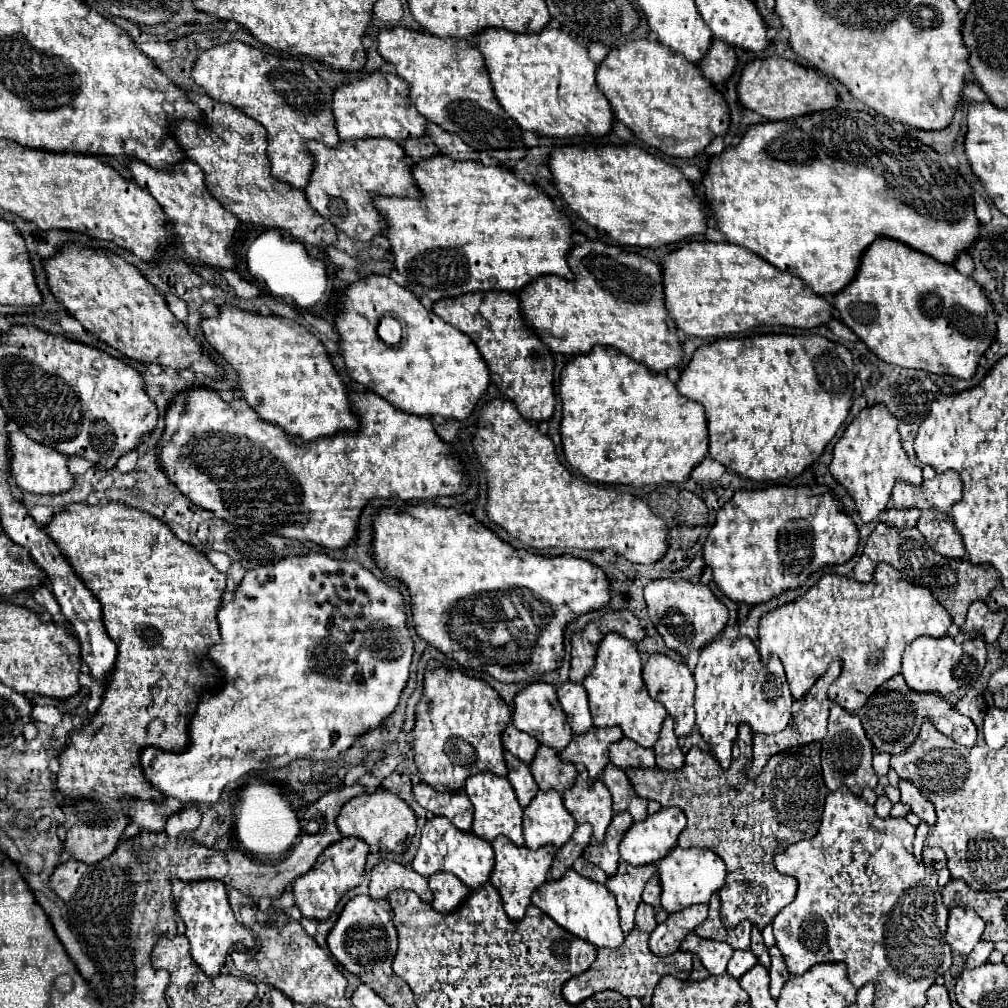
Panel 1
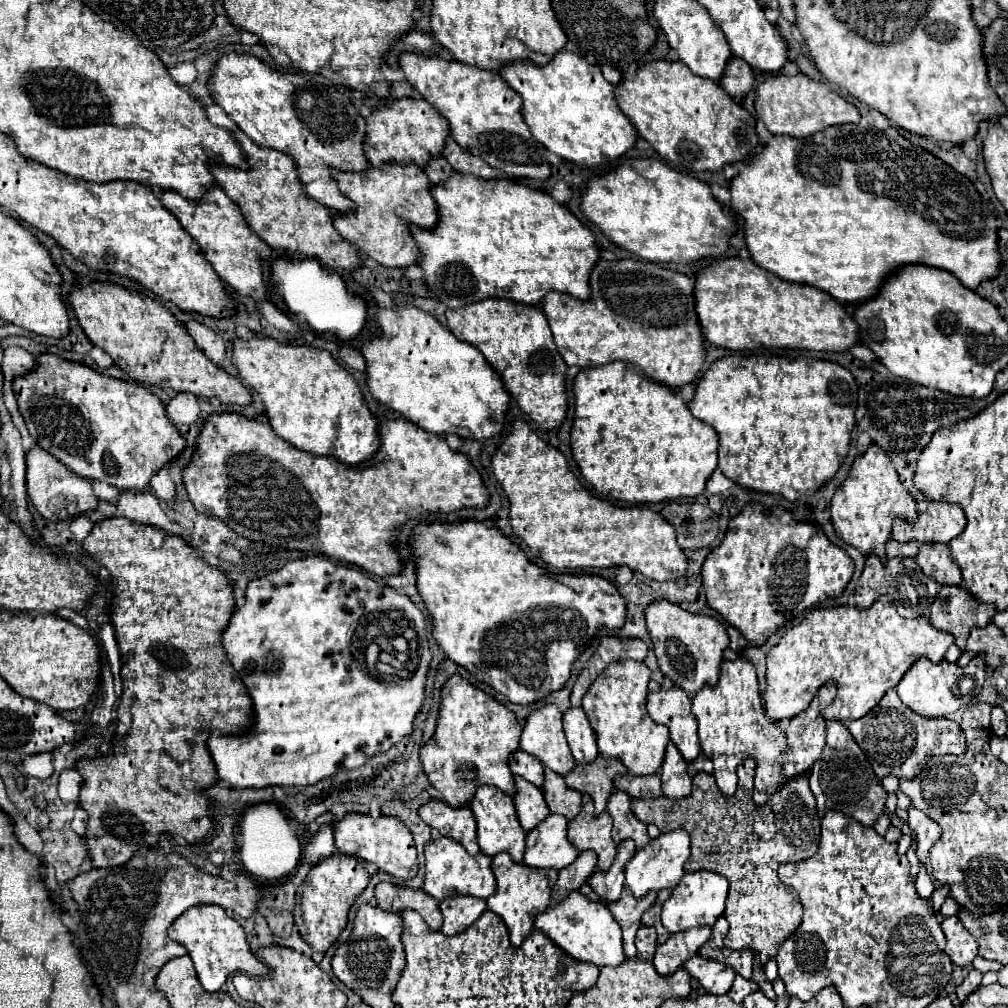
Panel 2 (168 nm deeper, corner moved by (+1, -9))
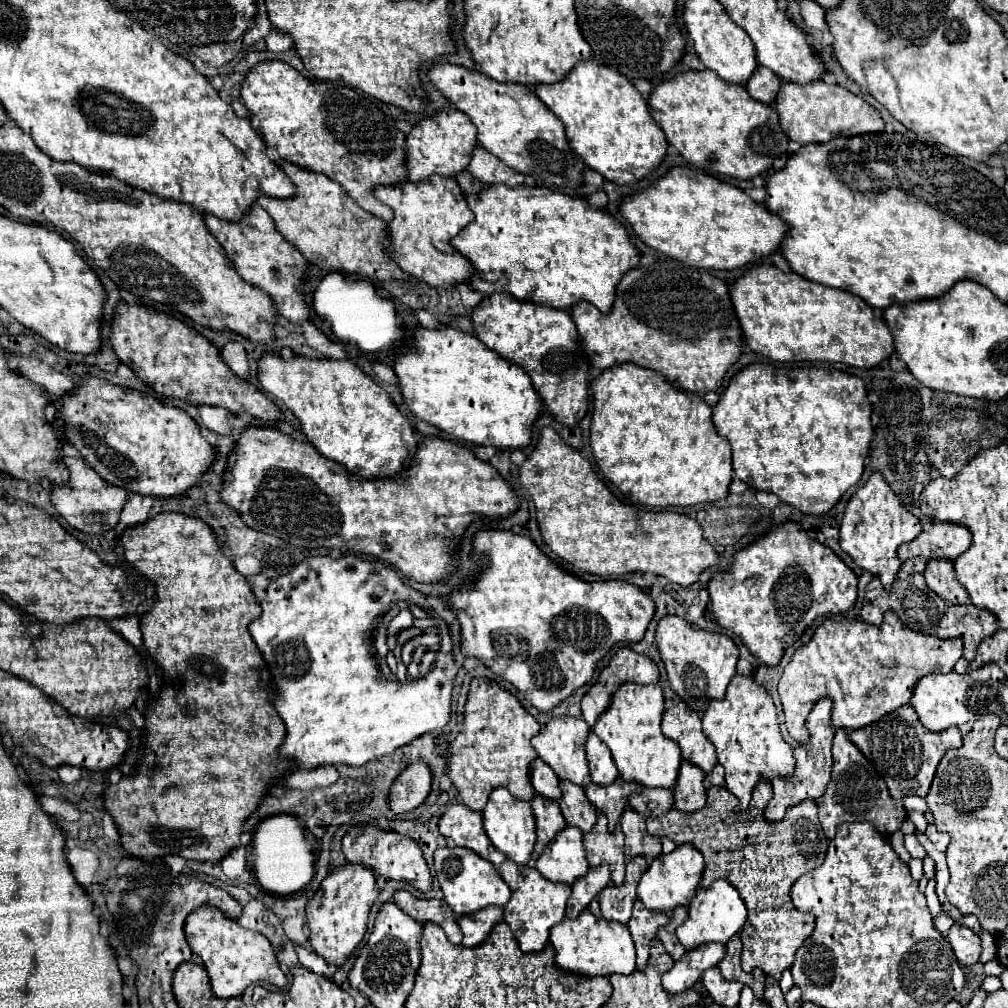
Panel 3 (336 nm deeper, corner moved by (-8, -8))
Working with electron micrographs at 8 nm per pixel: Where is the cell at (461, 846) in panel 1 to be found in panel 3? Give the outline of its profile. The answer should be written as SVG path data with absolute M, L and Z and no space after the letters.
M437 848L435 850L435 872L439 886L445 894L445 902L451 906L455 914L475 914L487 906L505 906L511 898L511 890L505 880L499 876L497 868L477 856L467 848Z

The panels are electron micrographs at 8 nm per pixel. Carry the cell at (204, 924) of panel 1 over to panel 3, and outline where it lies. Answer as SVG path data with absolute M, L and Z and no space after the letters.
M201 906L189 914L185 922L185 936L193 952L203 958L203 966L211 978L213 994L217 998L237 998L247 986L259 982L267 982L277 988L287 986L287 976L279 968L271 942L257 932L245 930L213 906Z

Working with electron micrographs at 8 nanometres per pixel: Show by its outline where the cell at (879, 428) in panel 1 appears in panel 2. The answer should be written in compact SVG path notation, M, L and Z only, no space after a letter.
M872 443L866 453L856 455L852 461L852 469L842 481L842 485L836 489L832 503L830 503L832 523L836 533L850 545L858 547L862 553L878 555L882 561L886 559L884 545L890 539L892 531L892 519L904 517L908 521L916 519L916 499L910 491L900 483L900 477L896 475L896 469L892 461L888 461L888 455L884 451L878 451L876 443Z

